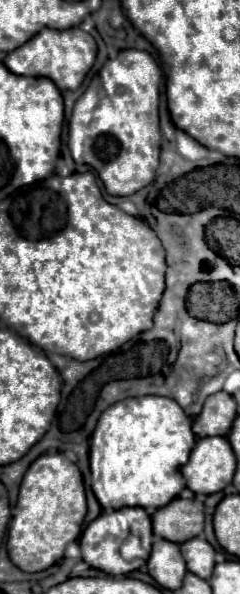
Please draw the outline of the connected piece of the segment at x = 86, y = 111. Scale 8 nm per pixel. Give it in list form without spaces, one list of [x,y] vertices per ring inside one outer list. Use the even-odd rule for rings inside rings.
[[[123,49],[115,59],[109,59],[103,65],[99,75],[91,81],[89,89],[77,99],[73,107],[69,121],[69,145],[75,147],[75,143],[83,143],[81,163],[91,165],[97,171],[109,195],[133,195],[155,179],[161,145],[158,111],[161,81],[160,68],[147,51]]]

